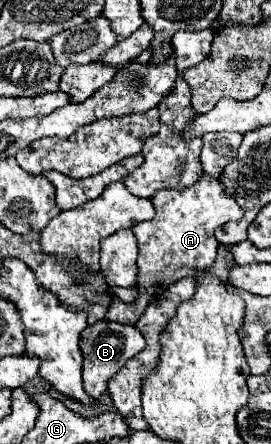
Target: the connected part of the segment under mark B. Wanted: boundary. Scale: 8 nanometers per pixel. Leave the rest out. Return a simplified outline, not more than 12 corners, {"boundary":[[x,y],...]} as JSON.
{"boundary":[[96,322],[80,336],[84,390],[108,380],[146,346],[130,324]]}

